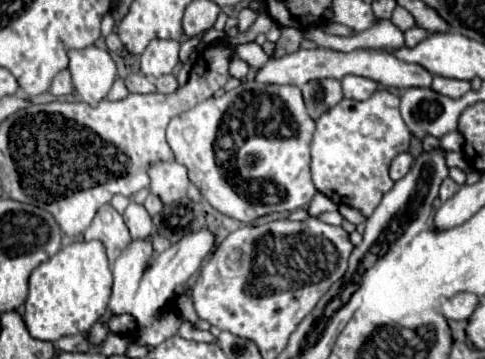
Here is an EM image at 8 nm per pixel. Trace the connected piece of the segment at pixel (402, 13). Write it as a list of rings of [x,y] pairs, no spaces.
[[[397,6],[397,8],[393,10],[391,22],[393,22],[397,28],[401,28],[403,32],[415,26],[415,20],[413,20],[413,16],[411,16],[411,14],[409,14],[405,8],[401,8],[401,6]]]

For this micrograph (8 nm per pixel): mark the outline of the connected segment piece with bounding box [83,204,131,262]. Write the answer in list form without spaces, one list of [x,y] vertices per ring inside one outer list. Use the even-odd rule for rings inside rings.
[[[103,204],[93,222],[89,224],[89,228],[85,230],[85,240],[101,240],[107,248],[107,258],[109,262],[117,260],[117,256],[123,252],[125,244],[129,244],[131,236],[129,236],[129,228],[123,220],[123,216],[111,206],[111,204]]]

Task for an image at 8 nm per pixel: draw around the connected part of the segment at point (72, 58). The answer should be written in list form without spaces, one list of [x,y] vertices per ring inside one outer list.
[[[87,46],[83,50],[69,50],[69,72],[79,100],[97,104],[107,96],[117,78],[117,68],[107,50]]]

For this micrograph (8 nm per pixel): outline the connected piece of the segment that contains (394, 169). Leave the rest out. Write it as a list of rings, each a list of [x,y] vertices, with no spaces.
[[[401,152],[397,154],[393,160],[391,160],[391,166],[389,166],[389,176],[391,180],[399,180],[401,176],[405,176],[405,172],[409,172],[413,164],[413,158],[409,152]]]

